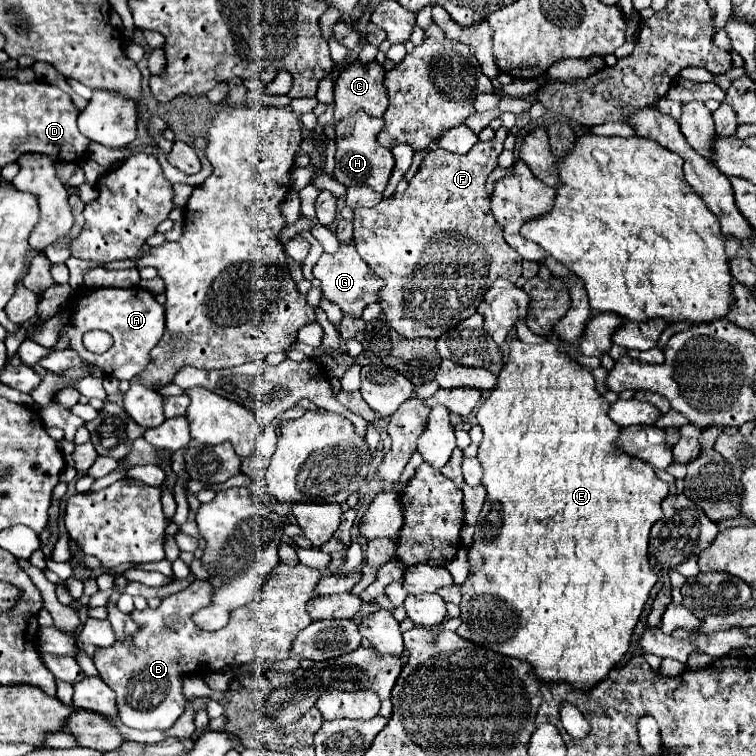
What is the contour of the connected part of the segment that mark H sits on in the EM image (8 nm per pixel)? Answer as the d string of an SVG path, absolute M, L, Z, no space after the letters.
M355 112L349 118L345 118L343 122L335 124L335 132L337 132L335 178L343 186L369 186L379 194L385 190L387 180L389 180L393 166L395 166L395 158L393 158L391 150L379 146L377 134L381 130L383 130L383 120L373 118L365 112Z

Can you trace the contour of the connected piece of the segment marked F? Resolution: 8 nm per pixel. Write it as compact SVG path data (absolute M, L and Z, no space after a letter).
M499 128L493 140L479 140L473 150L463 156L441 148L431 150L403 194L393 194L373 208L355 210L353 242L373 274L385 280L379 304L387 322L403 338L439 338L451 330L451 326L457 326L477 312L477 306L493 280L505 278L517 282L521 278L523 258L505 242L503 228L489 210L489 194L485 190L489 174L497 168L497 156L503 152L507 134L507 128Z

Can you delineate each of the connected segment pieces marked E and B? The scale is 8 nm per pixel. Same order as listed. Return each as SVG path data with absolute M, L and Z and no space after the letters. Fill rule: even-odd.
M549 336L545 344L525 344L519 338L509 340L509 360L497 376L497 388L485 400L485 404L477 412L477 422L483 428L483 442L479 446L477 460L483 466L481 484L487 490L485 504L477 516L477 530L473 534L473 544L467 552L469 560L469 576L461 584L461 626L457 634L469 642L489 646L493 652L509 658L519 658L531 664L535 676L545 682L565 682L577 690L587 692L595 684L607 678L607 674L623 660L625 652L629 650L633 628L639 622L643 606L651 594L651 588L657 582L647 558L647 542L649 530L655 520L661 518L661 502L669 494L667 484L655 476L653 466L643 460L629 458L623 452L617 452L615 440L619 436L619 426L607 416L609 402L595 390L595 378L591 376L589 368L579 366L573 356L569 354L571 344L563 342L557 336ZM559 346L565 346L567 352L559 352Z
M333 554L329 568L323 572L303 564L275 566L269 582L263 586L263 600L233 610L229 624L215 632L199 630L191 620L195 610L211 604L211 586L205 580L195 580L189 588L163 598L163 604L155 610L135 610L131 618L139 630L133 640L115 642L111 648L99 648L93 658L101 680L117 694L121 722L137 730L167 730L183 714L185 698L181 694L181 684L185 674L207 674L243 666L251 660L285 660L291 652L295 634L311 624L305 606L313 596L315 584L327 574L337 574L341 562L341 554Z

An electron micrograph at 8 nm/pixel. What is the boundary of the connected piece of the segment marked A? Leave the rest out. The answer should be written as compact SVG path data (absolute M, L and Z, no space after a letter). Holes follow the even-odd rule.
M97 288L89 294L73 298L73 304L67 308L67 322L59 328L59 334L65 334L69 340L69 348L79 352L85 366L81 368L69 368L63 372L57 372L61 382L57 382L57 392L67 388L69 384L75 384L79 378L91 376L91 366L99 368L105 376L113 376L117 380L131 380L139 372L145 370L149 364L149 352L151 348L161 340L165 330L165 310L163 306L153 298L151 292L143 288ZM87 330L107 330L113 336L113 346L105 354L91 354L85 350L81 338Z

